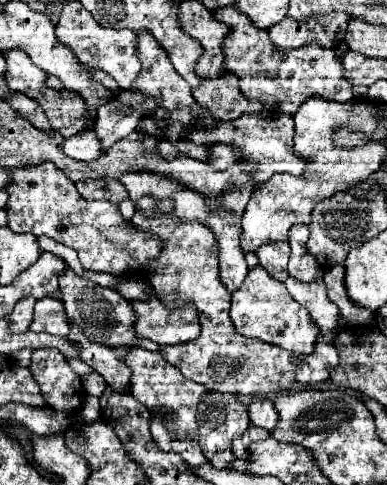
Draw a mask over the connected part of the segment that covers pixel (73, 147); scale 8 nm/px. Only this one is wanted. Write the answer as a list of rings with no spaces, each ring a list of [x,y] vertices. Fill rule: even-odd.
[[[84,130],[78,136],[70,138],[64,142],[64,152],[66,156],[74,158],[74,160],[84,160],[84,162],[92,162],[98,160],[98,156],[104,154],[100,140],[96,138],[94,130]]]

